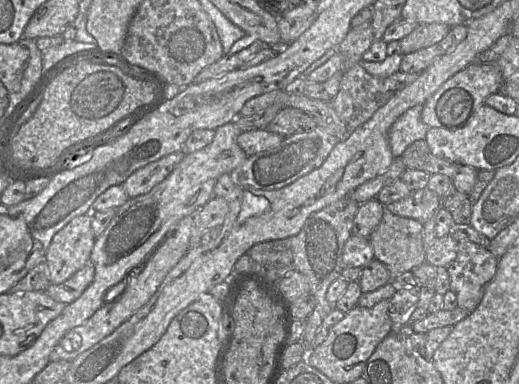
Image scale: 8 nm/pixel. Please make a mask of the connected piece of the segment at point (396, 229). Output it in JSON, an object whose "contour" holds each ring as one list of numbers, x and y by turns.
{"contour":[[385,211,381,222,368,237,374,259,385,264,392,276,412,271,426,262,423,225]]}

